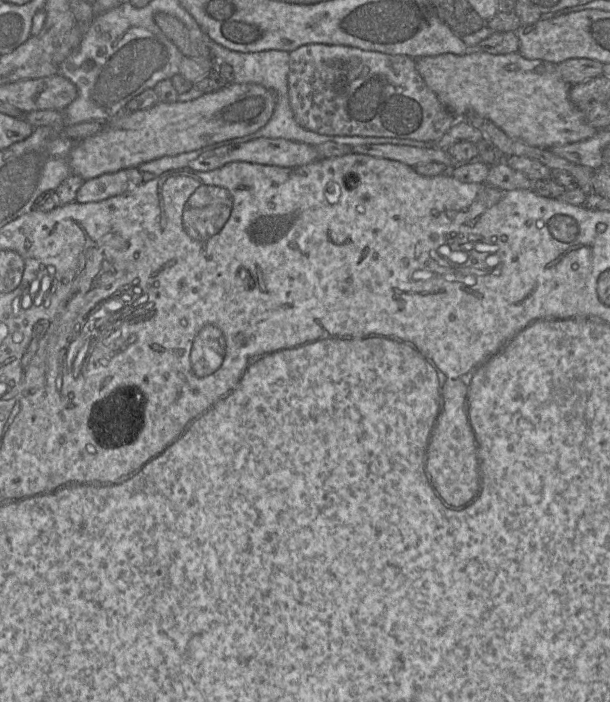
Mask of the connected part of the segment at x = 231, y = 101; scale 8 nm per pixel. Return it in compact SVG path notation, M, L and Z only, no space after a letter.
M231 83L187 102L163 103L135 112L123 111L95 135L76 141L68 163L71 174L89 180L164 156L175 156L204 146L243 137L264 127L277 104L274 90L255 83Z

